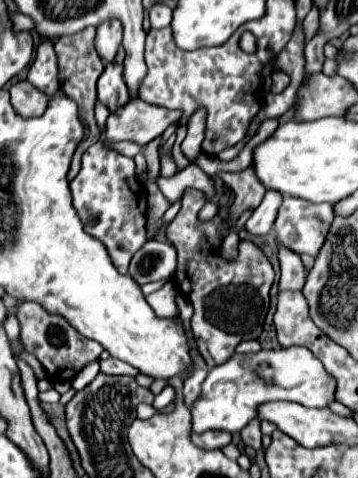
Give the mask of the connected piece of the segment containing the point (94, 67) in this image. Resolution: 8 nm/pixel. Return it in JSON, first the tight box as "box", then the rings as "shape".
{"box":[54,27,104,179],"shape":[[[86,27],[84,31],[76,33],[76,35],[66,35],[66,37],[60,37],[54,45],[56,49],[56,55],[58,55],[58,69],[60,69],[60,89],[78,103],[78,109],[80,109],[80,121],[84,125],[84,139],[80,141],[80,145],[76,147],[74,151],[74,157],[72,157],[72,163],[70,163],[70,171],[68,171],[68,179],[72,179],[78,169],[80,169],[80,157],[84,155],[84,151],[98,143],[100,139],[100,129],[94,121],[94,103],[96,103],[96,81],[100,77],[100,73],[104,71],[104,63],[100,63],[100,57],[94,49],[94,37],[96,37],[96,29],[94,27]]]}

